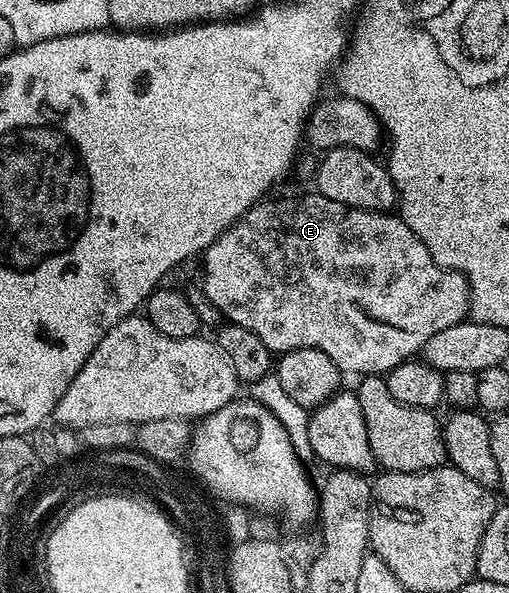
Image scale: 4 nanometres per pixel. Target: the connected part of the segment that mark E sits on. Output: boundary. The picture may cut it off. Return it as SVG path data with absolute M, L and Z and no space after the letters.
M320 194L313 196L285 196L282 200L266 198L255 205L243 218L239 218L224 232L211 242L211 246L203 253L205 260L205 284L203 291L221 311L222 317L230 324L246 327L266 343L273 354L290 352L296 348L314 348L323 350L339 366L342 373L357 372L366 376L376 376L390 372L405 360L412 360L424 349L427 341L439 334L439 330L447 330L447 326L462 323L469 316L469 283L462 272L439 266L435 258L423 246L423 242L407 226L400 215L389 212L372 212L361 208L352 208L343 202L331 202L331 198Z

